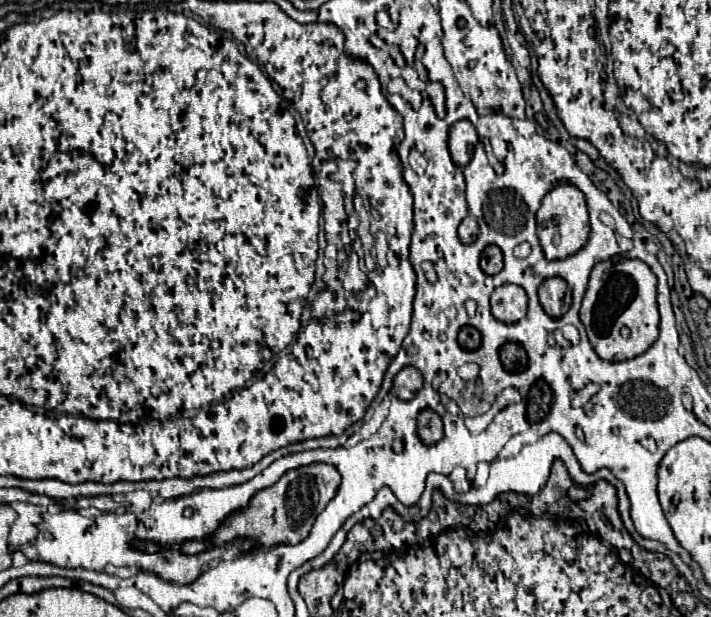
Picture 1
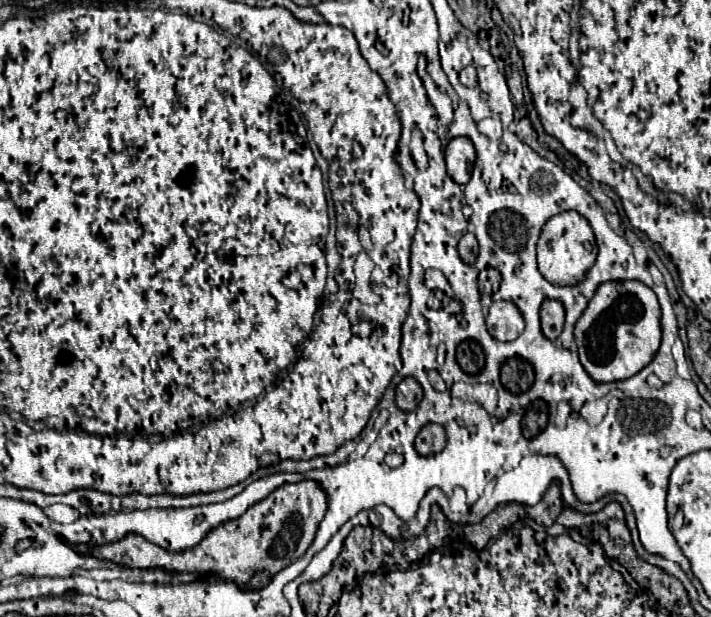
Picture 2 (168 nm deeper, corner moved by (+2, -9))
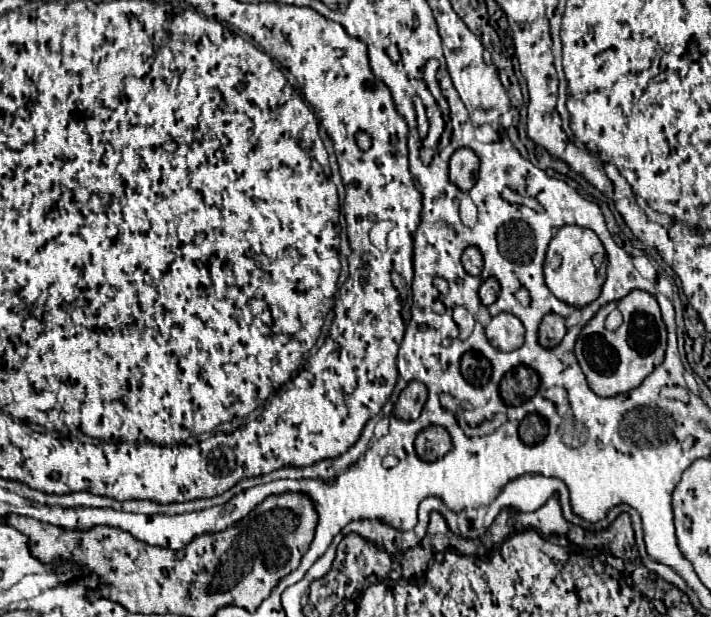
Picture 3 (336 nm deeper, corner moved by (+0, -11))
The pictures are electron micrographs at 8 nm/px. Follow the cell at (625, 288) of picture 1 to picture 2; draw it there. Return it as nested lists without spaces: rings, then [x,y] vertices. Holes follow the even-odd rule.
[[[640,280],[602,282],[576,322],[580,362],[596,382],[616,382],[640,372],[660,348],[660,306],[652,288]]]

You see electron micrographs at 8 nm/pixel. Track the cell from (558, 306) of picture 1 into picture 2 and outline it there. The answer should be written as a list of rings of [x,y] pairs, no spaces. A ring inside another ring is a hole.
[[[544,300],[540,306],[540,324],[544,336],[556,340],[564,326],[564,306],[558,300]]]

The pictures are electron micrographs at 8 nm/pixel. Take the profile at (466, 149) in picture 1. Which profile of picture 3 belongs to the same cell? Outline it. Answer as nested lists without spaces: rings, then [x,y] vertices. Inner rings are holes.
[[[460,148],[450,158],[450,182],[462,192],[468,192],[476,182],[478,156],[470,148]]]

